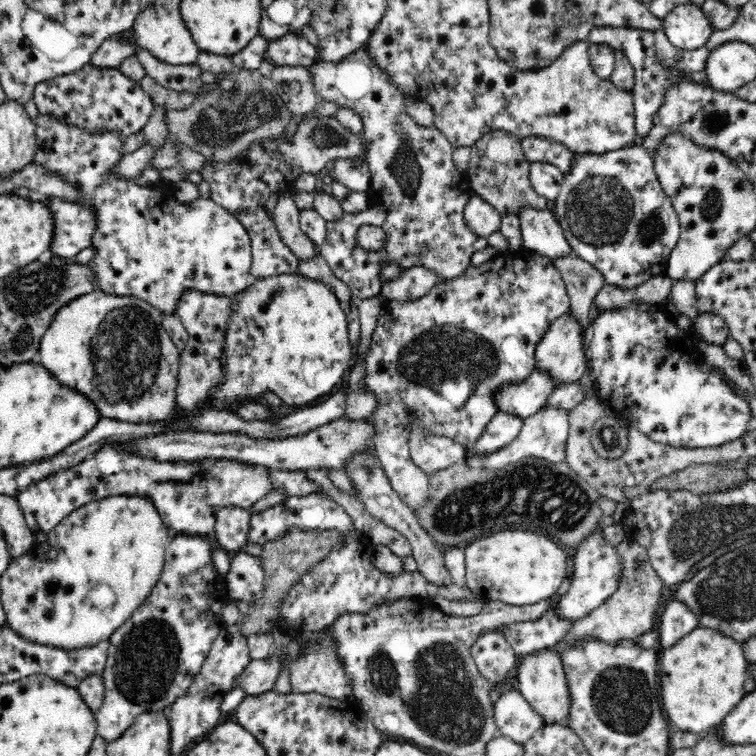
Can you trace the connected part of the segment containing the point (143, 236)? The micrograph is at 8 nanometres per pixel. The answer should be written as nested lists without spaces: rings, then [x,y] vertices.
[[[39,114],[36,125],[36,138],[37,148],[36,156],[34,156],[34,163],[40,164],[46,169],[56,172],[62,177],[66,177],[68,181],[72,183],[78,183],[80,189],[82,189],[82,195],[84,195],[84,202],[81,204],[92,205],[96,209],[96,215],[98,215],[98,228],[96,228],[96,234],[94,234],[93,247],[97,249],[97,256],[90,264],[95,269],[95,274],[99,278],[99,287],[106,293],[112,293],[118,296],[133,296],[140,298],[149,304],[152,304],[154,308],[160,310],[164,315],[174,315],[174,306],[178,304],[180,300],[179,296],[183,290],[194,289],[202,291],[204,294],[214,294],[218,296],[232,296],[233,294],[242,292],[245,288],[248,288],[251,277],[251,241],[248,233],[245,231],[243,224],[236,220],[227,210],[224,210],[221,206],[218,206],[211,198],[197,198],[187,204],[178,204],[173,199],[173,192],[170,189],[170,185],[164,185],[162,180],[159,180],[155,184],[150,186],[138,186],[133,180],[121,180],[121,178],[113,178],[109,174],[109,170],[121,159],[124,155],[122,152],[122,143],[124,138],[115,134],[115,132],[102,132],[102,134],[86,134],[75,126],[69,124],[62,124],[57,120],[51,120],[47,116],[41,116]]]

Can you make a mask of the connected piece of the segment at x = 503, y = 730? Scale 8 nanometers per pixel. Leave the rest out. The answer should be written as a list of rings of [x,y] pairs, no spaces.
[[[517,689],[500,693],[493,704],[493,711],[495,724],[502,737],[521,745],[546,724]]]

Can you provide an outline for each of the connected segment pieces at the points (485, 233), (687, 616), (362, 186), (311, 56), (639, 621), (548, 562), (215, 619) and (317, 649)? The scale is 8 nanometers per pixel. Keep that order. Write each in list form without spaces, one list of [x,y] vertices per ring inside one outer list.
[[[477,193],[466,204],[463,215],[467,228],[480,239],[487,240],[488,236],[500,230],[501,215]]]
[[[673,599],[664,608],[660,624],[658,647],[662,649],[676,644],[677,640],[692,632],[700,625],[700,619],[690,605]]]
[[[336,159],[333,165],[334,181],[350,189],[351,192],[369,192],[371,172],[364,160]]]
[[[301,32],[286,33],[284,37],[272,41],[266,52],[266,60],[274,66],[307,67],[317,57],[317,48]]]
[[[624,540],[618,546],[618,555],[624,565],[624,576],[620,582],[620,588],[602,604],[595,608],[590,614],[578,619],[572,632],[556,646],[551,648],[560,652],[570,643],[590,635],[590,637],[600,637],[604,641],[617,641],[622,639],[640,638],[641,635],[650,632],[656,623],[656,612],[660,610],[660,602],[664,596],[663,580],[649,563],[649,558],[645,548],[642,548],[635,541]]]
[[[512,530],[500,534],[480,537],[464,546],[465,549],[465,587],[476,597],[487,601],[502,601],[510,606],[526,607],[556,596],[566,574],[566,561],[570,559],[548,536],[538,532]]]
[[[177,533],[165,553],[164,570],[146,600],[121,624],[108,640],[107,660],[102,675],[104,700],[95,712],[97,736],[106,743],[119,740],[135,724],[136,715],[155,710],[167,710],[180,696],[184,696],[196,678],[214,640],[226,626],[222,607],[228,602],[223,577],[214,567],[212,552],[220,550],[216,538]]]
[[[329,640],[310,644],[302,658],[290,663],[291,692],[316,692],[337,699],[352,699],[349,680],[334,651],[335,646]]]

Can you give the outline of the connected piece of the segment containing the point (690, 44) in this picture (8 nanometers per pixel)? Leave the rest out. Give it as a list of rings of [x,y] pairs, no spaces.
[[[692,2],[675,6],[661,19],[661,26],[672,45],[691,51],[702,50],[716,30],[704,9]]]

